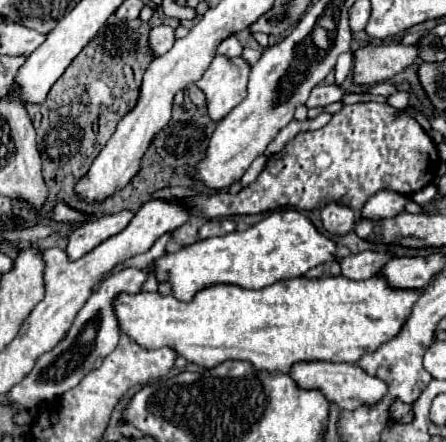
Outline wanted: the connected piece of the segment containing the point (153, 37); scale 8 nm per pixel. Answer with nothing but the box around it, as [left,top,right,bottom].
[149,26,175,56]

